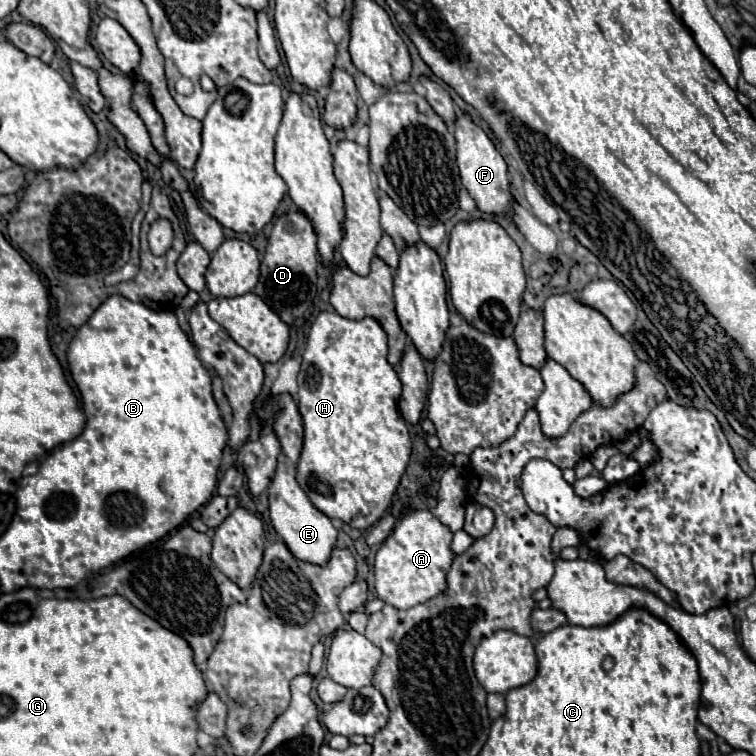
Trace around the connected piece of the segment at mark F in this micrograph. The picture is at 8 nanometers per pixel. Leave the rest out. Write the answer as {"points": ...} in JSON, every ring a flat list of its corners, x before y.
{"points":[[467,112,457,116,453,124,453,136,457,140,457,166,463,180,463,186,469,190,471,198,477,202,477,208,489,214,511,214,511,182,503,156,493,146,491,138,473,122]]}

